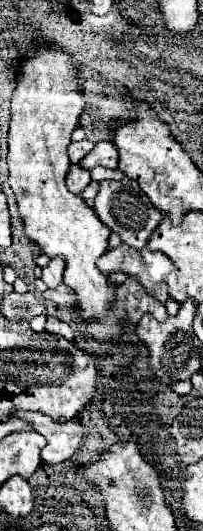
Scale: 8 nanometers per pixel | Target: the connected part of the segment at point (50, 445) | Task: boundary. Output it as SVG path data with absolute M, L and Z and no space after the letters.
M29 411L27 423L31 423L35 431L39 431L47 439L47 445L41 449L41 461L47 465L67 461L77 451L83 437L83 427L79 421L59 423L45 413Z

